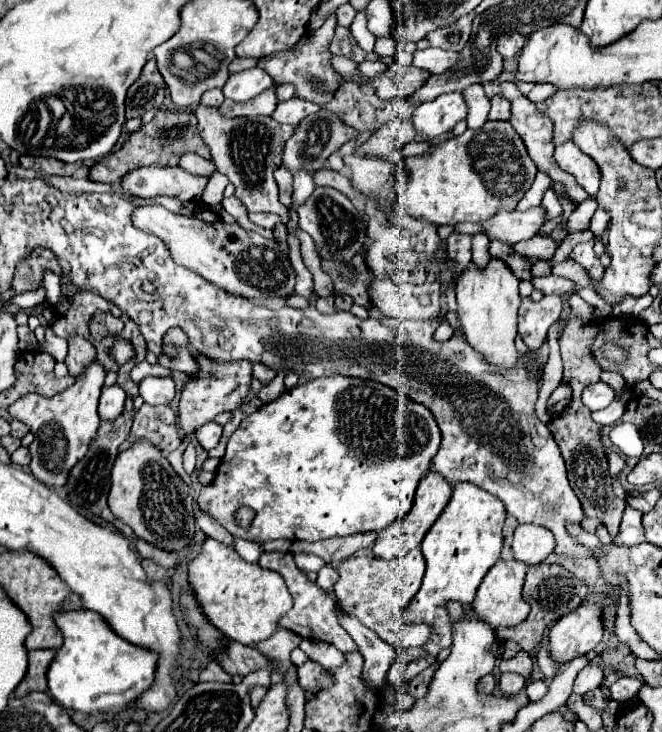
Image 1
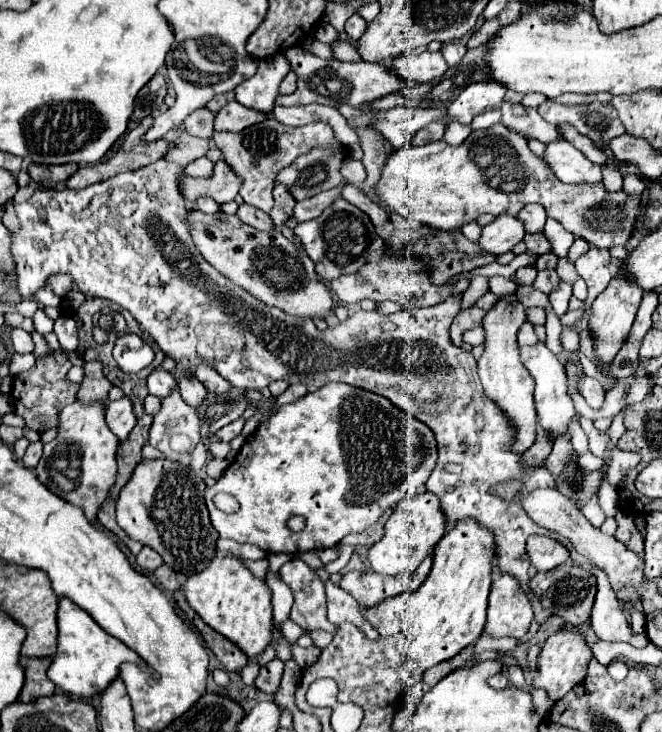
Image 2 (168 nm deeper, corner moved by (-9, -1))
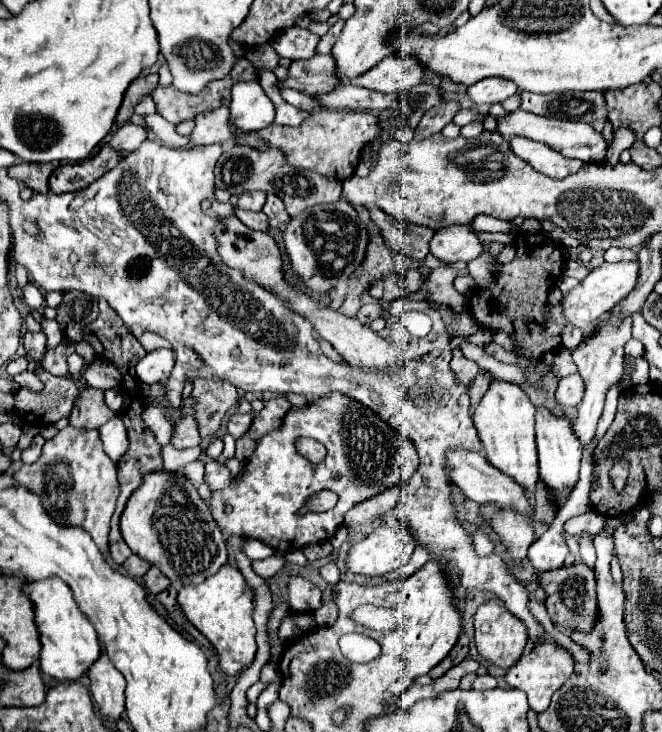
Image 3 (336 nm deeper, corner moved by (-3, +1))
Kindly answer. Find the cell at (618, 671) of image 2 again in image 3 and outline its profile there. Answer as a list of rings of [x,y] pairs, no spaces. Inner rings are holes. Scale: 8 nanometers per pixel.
[[[584,535],[584,539],[578,539],[578,541],[580,541],[582,561],[584,561],[588,567],[594,567],[594,563],[596,563],[596,551],[594,551],[592,539],[588,539],[588,535]]]

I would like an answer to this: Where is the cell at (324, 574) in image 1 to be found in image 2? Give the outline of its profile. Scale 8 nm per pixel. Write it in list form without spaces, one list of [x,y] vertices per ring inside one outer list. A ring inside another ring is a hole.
[[[330,577],[324,579],[322,583],[324,583],[324,587],[326,587],[328,617],[330,617],[330,621],[332,621],[334,625],[340,625],[342,621],[346,621],[346,623],[356,625],[368,639],[372,639],[372,641],[380,639],[380,633],[366,621],[366,617],[364,617],[362,611],[360,611],[358,601],[356,601],[350,593],[346,593],[338,583],[330,581]]]

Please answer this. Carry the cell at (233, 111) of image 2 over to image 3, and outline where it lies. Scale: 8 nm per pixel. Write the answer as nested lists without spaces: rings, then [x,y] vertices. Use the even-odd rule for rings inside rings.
[[[218,107],[196,115],[196,127],[190,135],[190,145],[214,145],[224,143],[232,137],[232,127],[228,127],[228,107]]]

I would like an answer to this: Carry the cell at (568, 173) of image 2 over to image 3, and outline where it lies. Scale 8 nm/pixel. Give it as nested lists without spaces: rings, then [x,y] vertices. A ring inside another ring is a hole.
[[[510,137],[508,143],[510,143],[510,149],[520,159],[524,159],[536,171],[540,171],[552,179],[564,179],[564,177],[576,173],[584,165],[584,163],[580,163],[580,159],[568,159],[568,157],[544,147],[544,143],[536,143],[532,139]]]

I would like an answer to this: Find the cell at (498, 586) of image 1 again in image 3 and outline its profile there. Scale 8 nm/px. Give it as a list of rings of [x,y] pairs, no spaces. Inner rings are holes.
[[[488,601],[474,615],[474,643],[482,659],[486,659],[496,667],[508,669],[522,657],[524,647],[528,643],[528,633],[526,633],[526,627],[520,623],[520,619],[516,619],[514,615],[508,615],[508,611],[500,607],[500,603]]]

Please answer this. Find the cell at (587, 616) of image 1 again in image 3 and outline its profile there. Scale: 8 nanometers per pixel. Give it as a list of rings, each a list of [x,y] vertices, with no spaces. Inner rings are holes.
[[[542,643],[542,645],[532,647],[526,655],[522,655],[518,663],[508,669],[504,679],[510,687],[520,689],[528,695],[528,705],[532,711],[542,713],[546,711],[552,693],[558,691],[560,683],[564,683],[564,679],[568,679],[568,675],[572,673],[572,667],[574,667],[574,659],[566,649],[556,647],[556,643]]]

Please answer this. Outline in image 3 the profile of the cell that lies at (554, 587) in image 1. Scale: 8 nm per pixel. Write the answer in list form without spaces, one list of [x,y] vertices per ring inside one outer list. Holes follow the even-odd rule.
[[[576,563],[572,567],[554,569],[540,575],[540,583],[546,591],[546,609],[554,625],[562,625],[566,629],[590,633],[598,621],[598,599],[596,599],[596,581],[594,571],[584,565]]]

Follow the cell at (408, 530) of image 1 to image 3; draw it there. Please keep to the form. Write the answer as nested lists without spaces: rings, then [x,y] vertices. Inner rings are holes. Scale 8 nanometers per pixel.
[[[390,523],[390,525],[380,525],[376,527],[368,537],[352,543],[346,559],[346,567],[352,575],[362,575],[362,577],[382,577],[386,573],[396,571],[398,567],[406,565],[408,559],[412,557],[416,549],[412,531],[404,523]]]

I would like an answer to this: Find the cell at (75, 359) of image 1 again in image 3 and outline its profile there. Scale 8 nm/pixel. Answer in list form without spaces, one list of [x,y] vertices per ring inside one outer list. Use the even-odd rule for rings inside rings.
[[[88,387],[80,393],[76,407],[70,413],[70,425],[76,429],[98,429],[102,427],[112,415],[112,409],[104,403],[104,391]]]

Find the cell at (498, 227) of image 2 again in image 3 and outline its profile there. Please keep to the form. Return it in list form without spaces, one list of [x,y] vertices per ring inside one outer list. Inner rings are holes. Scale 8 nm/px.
[[[446,227],[444,231],[436,231],[430,241],[430,253],[442,263],[468,263],[476,259],[480,251],[482,245],[470,227]]]

